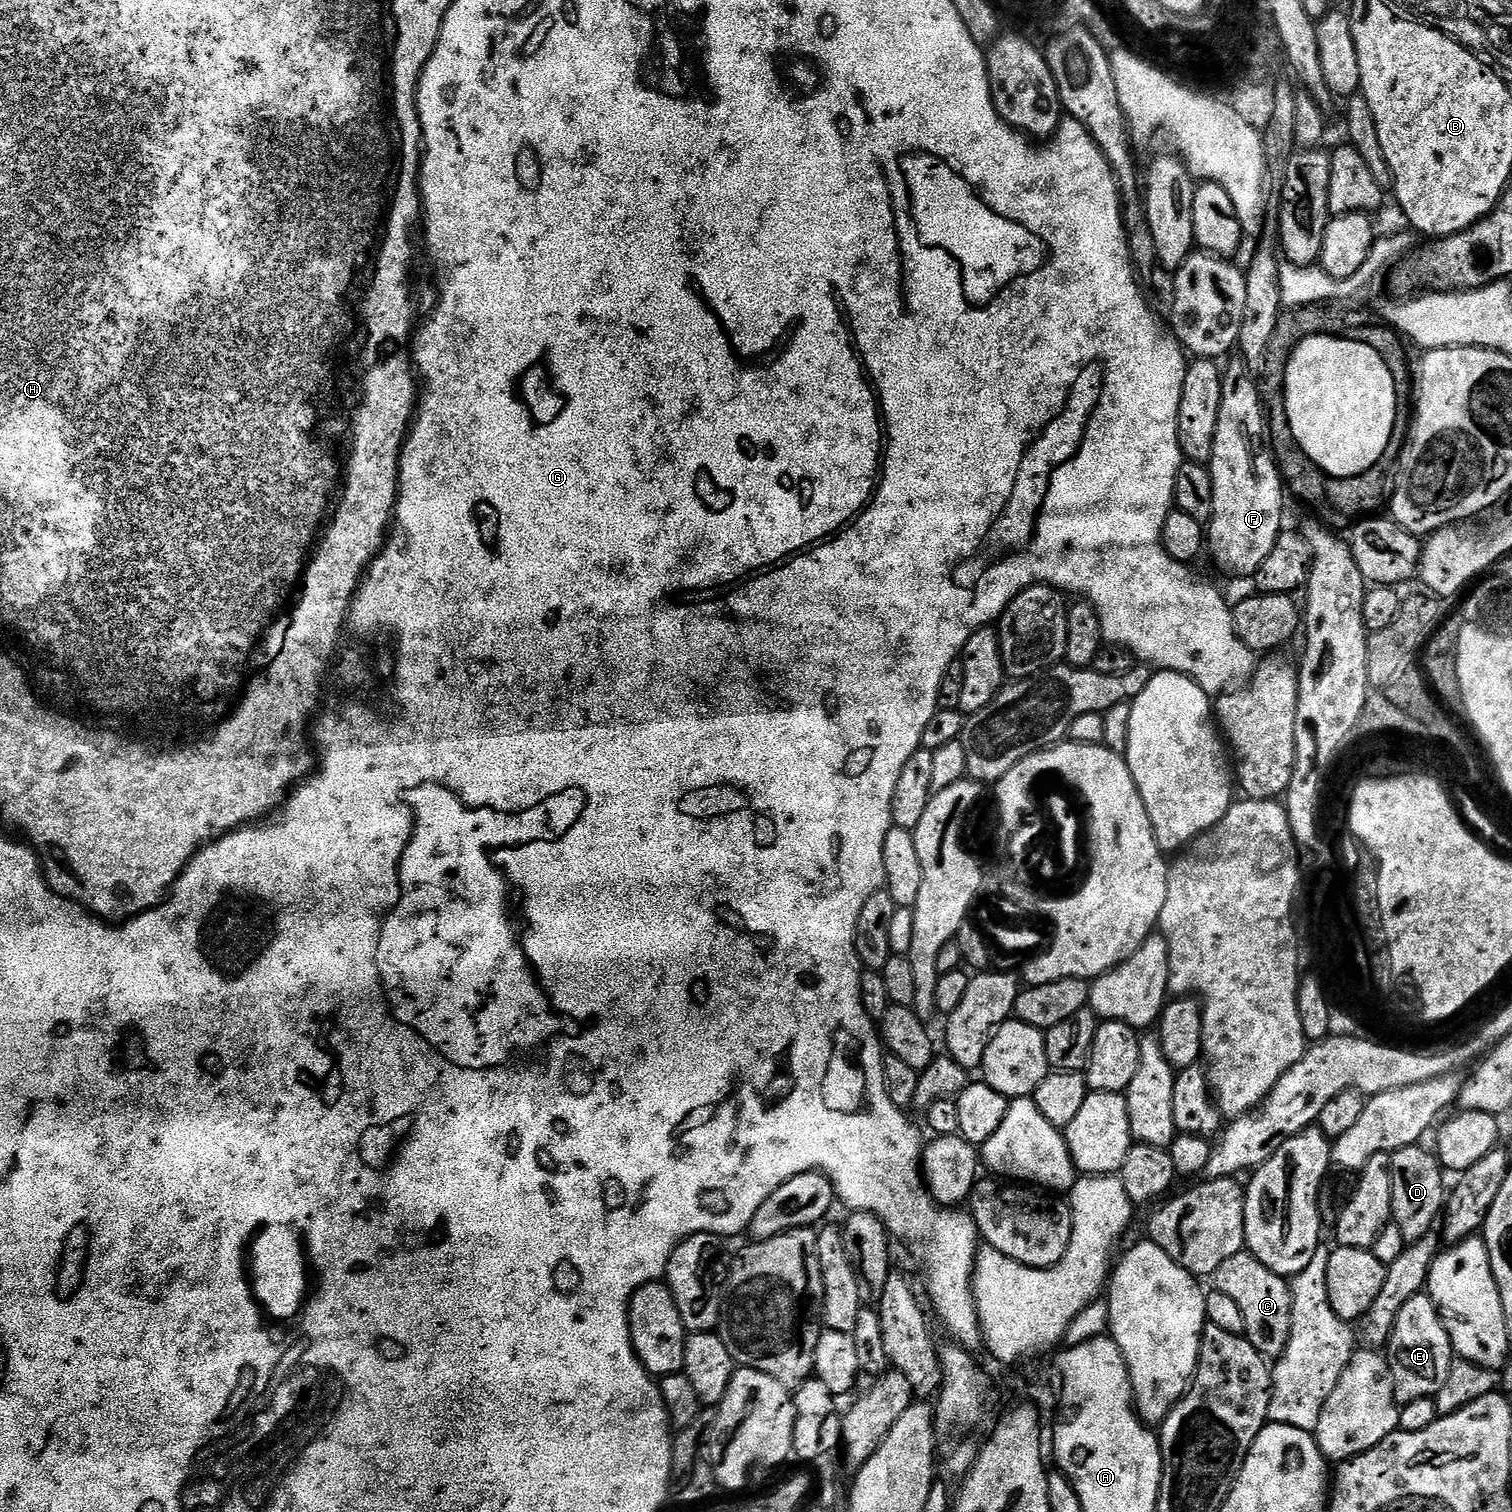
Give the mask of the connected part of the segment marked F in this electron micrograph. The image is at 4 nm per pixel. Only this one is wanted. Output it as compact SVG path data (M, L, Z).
M1229 359L1222 375L1222 406L1218 406L1218 430L1214 430L1214 454L1210 461L1213 488L1213 510L1206 524L1206 552L1228 576L1255 577L1258 566L1266 562L1274 542L1280 537L1284 520L1284 496L1286 489L1276 467L1275 455L1264 445L1266 433L1266 409L1262 403L1262 392L1252 381L1253 373L1243 359Z

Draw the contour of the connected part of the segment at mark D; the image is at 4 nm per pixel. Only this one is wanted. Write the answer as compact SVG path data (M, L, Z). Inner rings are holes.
M1420 1144L1406 1146L1402 1150L1391 1153L1391 1157L1392 1223L1398 1226L1405 1245L1414 1244L1418 1242L1418 1238L1426 1238L1426 1234L1433 1232L1441 1219L1446 1199L1445 1173L1435 1151L1428 1149L1427 1152Z

